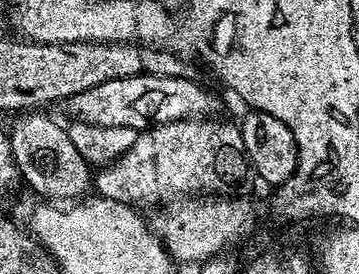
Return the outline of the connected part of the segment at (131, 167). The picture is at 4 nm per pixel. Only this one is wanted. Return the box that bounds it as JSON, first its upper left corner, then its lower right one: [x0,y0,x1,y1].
[93,120,248,207]

